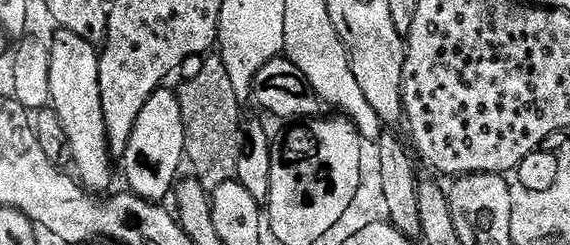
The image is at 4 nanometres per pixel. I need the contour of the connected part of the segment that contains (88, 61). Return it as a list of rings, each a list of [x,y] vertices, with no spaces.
[[[62,29],[49,39],[51,68],[49,69],[50,106],[61,121],[67,138],[70,162],[75,162],[74,174],[88,192],[103,193],[111,183],[113,158],[107,147],[105,116],[102,113],[101,86],[98,85],[100,52],[96,44]]]

